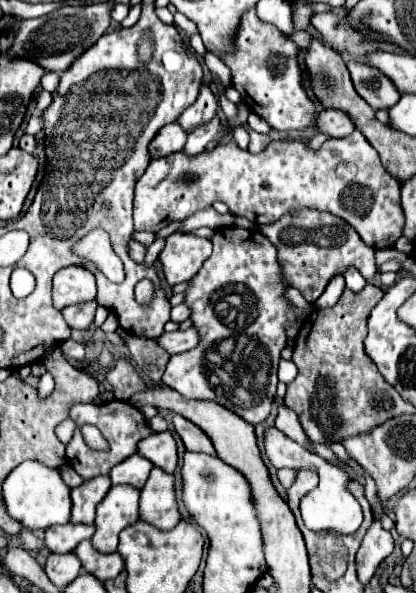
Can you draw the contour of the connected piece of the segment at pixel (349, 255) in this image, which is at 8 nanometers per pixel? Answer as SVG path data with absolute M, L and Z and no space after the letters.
M296 211L296 215L284 215L284 219L260 227L260 231L272 239L274 247L278 249L284 285L296 287L308 303L318 299L332 275L344 273L350 265L354 265L366 277L366 281L370 281L376 273L374 249L362 243L356 231L336 215L322 211Z

